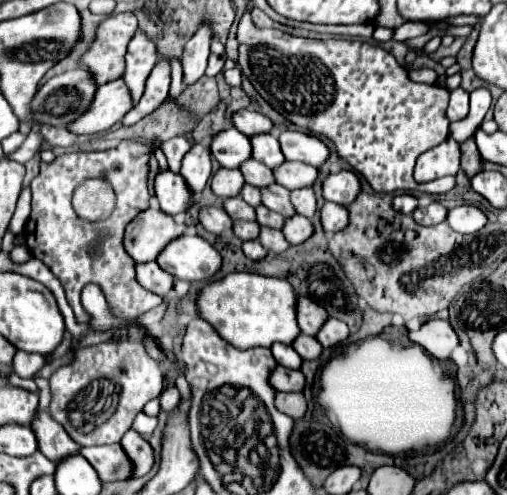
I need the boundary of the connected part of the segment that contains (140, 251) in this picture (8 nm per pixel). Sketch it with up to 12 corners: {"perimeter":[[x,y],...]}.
{"perimeter":[[153,205],[129,223],[125,249],[137,263],[149,263],[165,243],[183,235]]}

